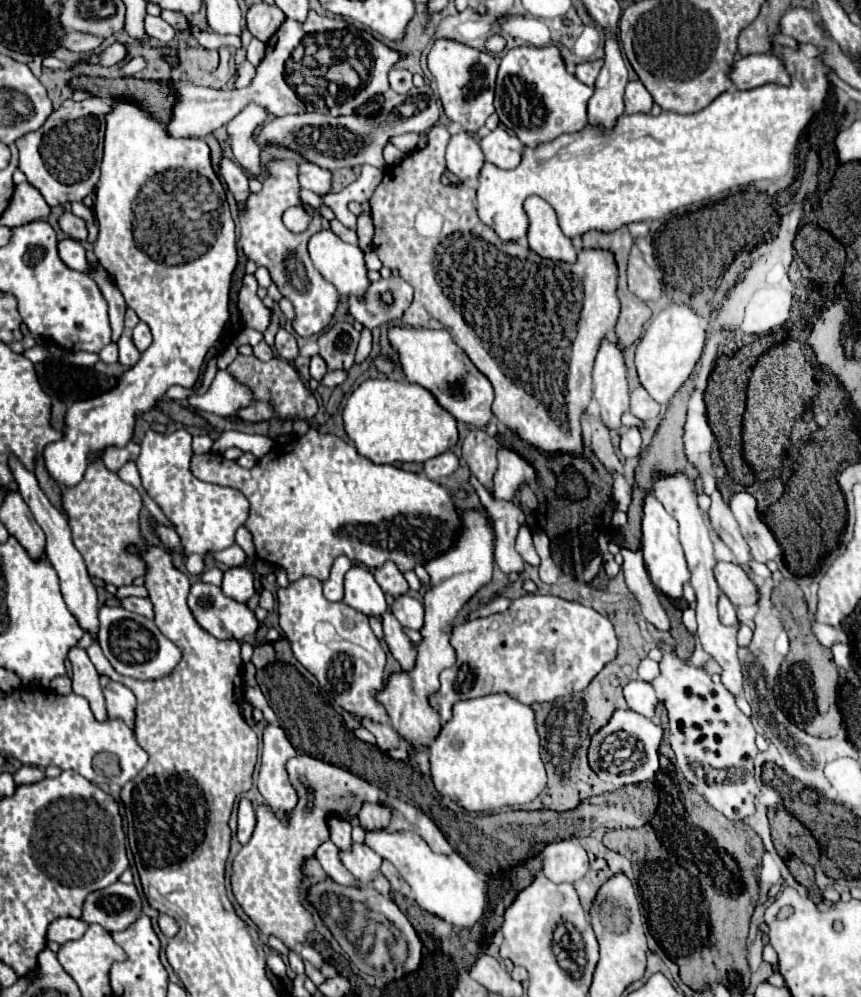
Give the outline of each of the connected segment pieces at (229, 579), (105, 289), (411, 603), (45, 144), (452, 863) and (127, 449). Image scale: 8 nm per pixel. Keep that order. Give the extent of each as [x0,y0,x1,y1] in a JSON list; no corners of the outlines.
[[222,567,254,603],[92,269,126,343],[390,595,424,631],[16,97,112,207],[366,831,486,927],[102,443,140,471]]

